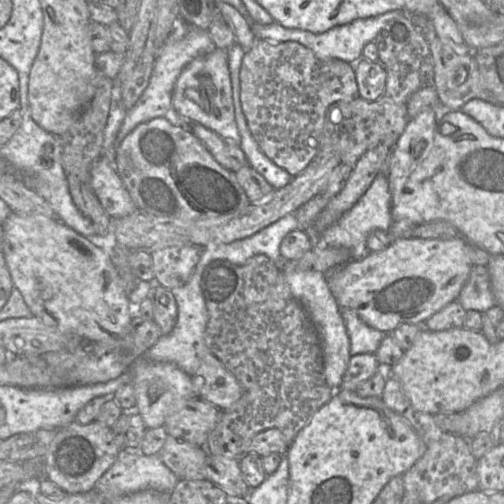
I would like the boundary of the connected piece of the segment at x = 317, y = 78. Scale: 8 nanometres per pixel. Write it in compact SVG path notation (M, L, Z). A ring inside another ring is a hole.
M256 40L252 48L244 54L240 67L240 103L248 127L255 141L261 150L265 153L265 155L270 158L276 165L289 172L291 176L296 176L302 172L319 153L327 108L335 102L350 102L358 97L360 97L360 95L358 91L356 75L351 64L340 59L317 58L312 50L298 42L286 41L281 43L271 43L267 40Z

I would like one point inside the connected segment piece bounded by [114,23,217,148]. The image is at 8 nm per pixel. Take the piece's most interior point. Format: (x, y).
(156, 101)

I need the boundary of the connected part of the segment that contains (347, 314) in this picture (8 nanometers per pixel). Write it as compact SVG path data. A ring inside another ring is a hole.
M341 309L350 340L350 355L374 354L385 336L385 332L370 327L351 309Z

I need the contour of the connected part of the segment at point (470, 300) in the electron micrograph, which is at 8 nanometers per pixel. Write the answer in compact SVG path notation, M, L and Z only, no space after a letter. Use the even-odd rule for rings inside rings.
M472 266L470 275L456 301L466 311L476 310L480 313L484 313L496 305L486 266Z

